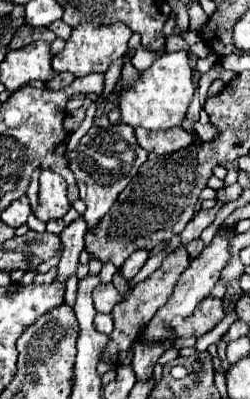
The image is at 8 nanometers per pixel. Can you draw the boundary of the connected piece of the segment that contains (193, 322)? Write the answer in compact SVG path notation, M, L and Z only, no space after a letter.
M210 296L204 302L200 302L200 306L190 318L174 318L172 326L178 338L200 338L212 328L216 328L216 324L222 322L224 316L224 302L220 298Z

